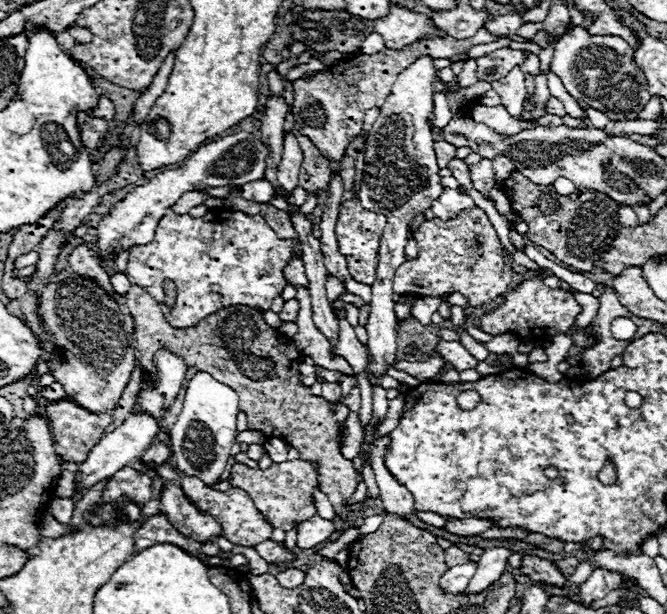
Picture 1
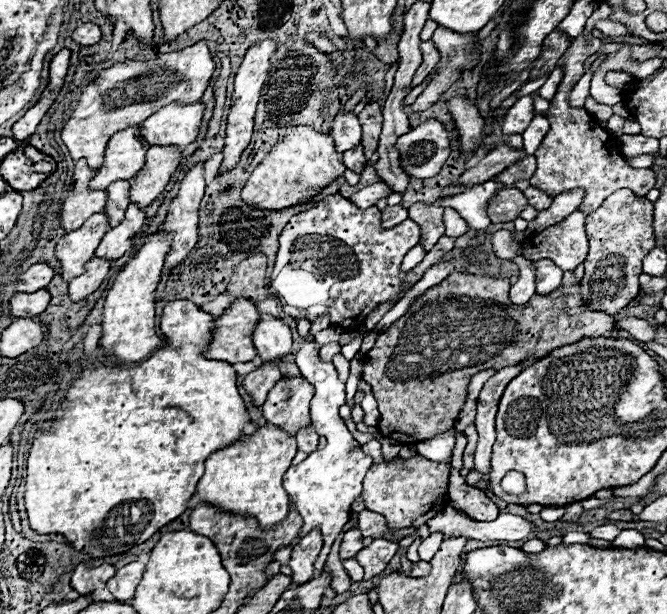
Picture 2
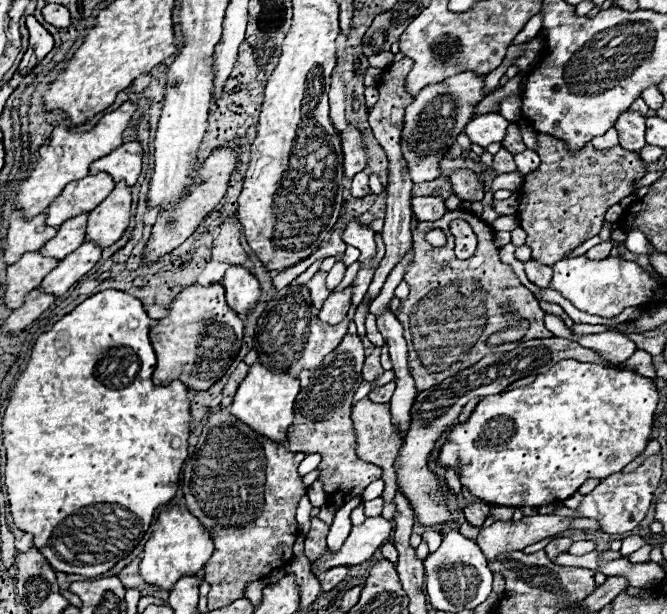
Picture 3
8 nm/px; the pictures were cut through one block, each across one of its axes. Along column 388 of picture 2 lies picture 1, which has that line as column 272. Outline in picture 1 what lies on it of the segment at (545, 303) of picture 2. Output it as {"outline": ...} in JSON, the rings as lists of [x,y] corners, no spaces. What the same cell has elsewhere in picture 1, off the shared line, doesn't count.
{"outline":[[[132,284],[130,290],[124,296],[124,304],[128,306],[128,310],[134,316],[134,336],[136,336],[136,350],[140,352],[140,362],[144,366],[144,370],[148,374],[154,376],[154,364],[152,364],[152,356],[158,348],[166,346],[172,348],[172,352],[176,352],[178,356],[184,358],[184,362],[188,364],[188,372],[186,378],[182,382],[182,388],[176,396],[176,402],[170,406],[170,414],[178,416],[182,410],[186,393],[186,384],[190,382],[190,378],[196,372],[210,372],[216,380],[220,380],[222,384],[228,384],[240,398],[240,410],[246,414],[248,418],[248,428],[250,430],[260,430],[266,438],[280,438],[286,444],[292,444],[298,452],[302,460],[316,460],[320,462],[320,490],[328,496],[328,500],[332,502],[336,516],[342,522],[348,522],[350,518],[350,506],[346,504],[350,500],[350,496],[356,490],[356,470],[352,466],[352,460],[342,458],[340,450],[338,450],[338,442],[336,442],[336,428],[338,422],[344,420],[348,416],[348,406],[338,404],[332,406],[328,404],[322,396],[314,396],[310,392],[308,386],[302,384],[300,380],[300,352],[296,350],[294,342],[286,336],[282,336],[276,328],[268,326],[264,322],[264,314],[256,308],[248,308],[244,304],[236,304],[236,306],[228,306],[220,312],[214,312],[212,316],[206,316],[204,320],[200,320],[200,324],[192,326],[192,328],[172,328],[166,318],[160,312],[160,304],[156,300],[152,300],[152,296],[148,292],[144,292],[138,284]]]}

